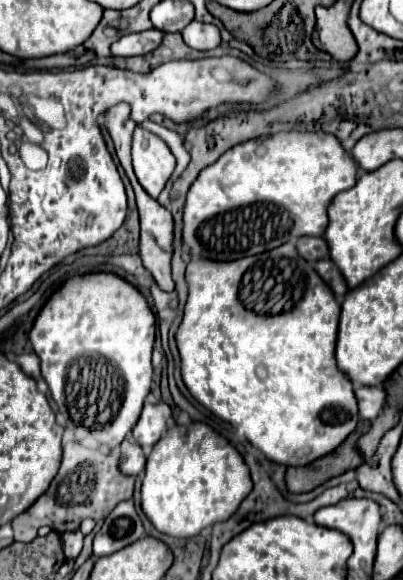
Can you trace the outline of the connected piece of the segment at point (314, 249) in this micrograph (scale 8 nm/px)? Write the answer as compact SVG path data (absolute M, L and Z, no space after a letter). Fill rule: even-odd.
M304 236L296 240L296 248L300 252L300 256L304 256L308 262L316 262L322 258L330 256L330 248L328 242L322 236Z

